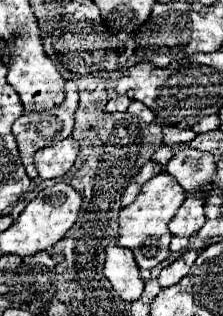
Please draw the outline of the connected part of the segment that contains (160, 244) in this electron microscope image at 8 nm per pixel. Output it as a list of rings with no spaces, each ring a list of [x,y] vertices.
[[[158,174],[140,188],[136,200],[130,206],[120,210],[118,246],[130,248],[140,268],[154,268],[170,256],[168,244],[172,236],[168,234],[168,222],[182,206],[182,202],[184,202],[184,190],[180,188],[180,184],[170,174]]]

